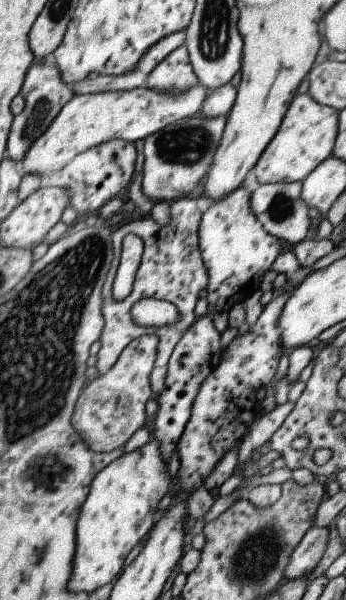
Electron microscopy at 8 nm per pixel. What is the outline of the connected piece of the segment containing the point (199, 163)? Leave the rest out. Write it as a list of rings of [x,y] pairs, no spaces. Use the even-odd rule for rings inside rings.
[[[226,115],[207,118],[196,116],[180,119],[148,135],[143,145],[141,190],[153,203],[172,202],[190,194],[197,184],[204,182],[212,164],[217,144],[226,122]]]

